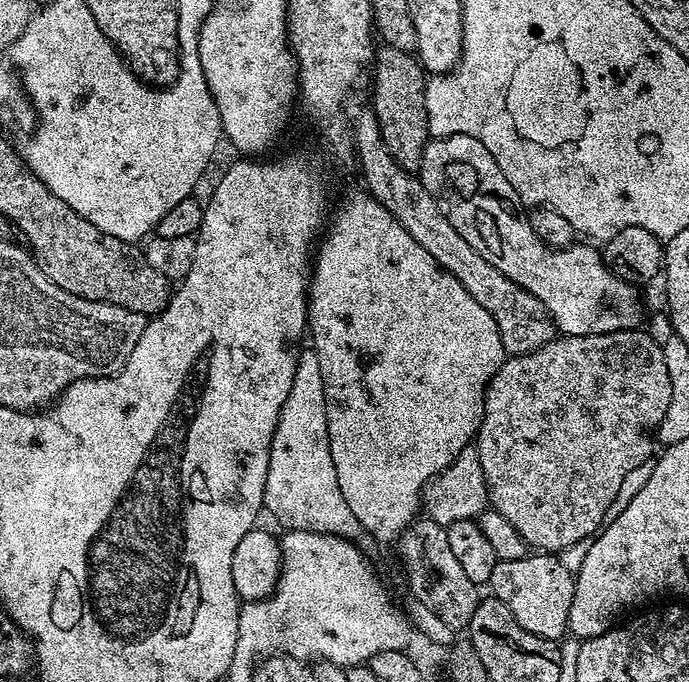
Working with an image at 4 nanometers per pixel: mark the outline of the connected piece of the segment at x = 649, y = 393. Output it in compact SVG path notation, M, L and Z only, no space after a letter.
M644 330L607 332L589 336L561 335L533 352L527 352L521 356L508 356L484 389L484 416L480 420L480 427L477 428L474 437L474 447L488 487L488 503L491 511L497 516L506 518L506 522L510 522L510 526L518 530L518 534L528 544L529 549L539 550L544 554L559 554L566 548L583 545L585 541L595 537L601 531L606 520L603 510L552 507L555 504L564 504L568 499L576 500L579 496L584 504L604 504L607 500L615 501L618 490L622 490L622 482L626 474L630 474L630 470L649 463L653 459L654 433L666 414L666 406L670 406L670 370L666 370L664 349Z

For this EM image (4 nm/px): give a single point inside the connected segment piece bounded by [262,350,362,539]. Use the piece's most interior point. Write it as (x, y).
(301, 489)

